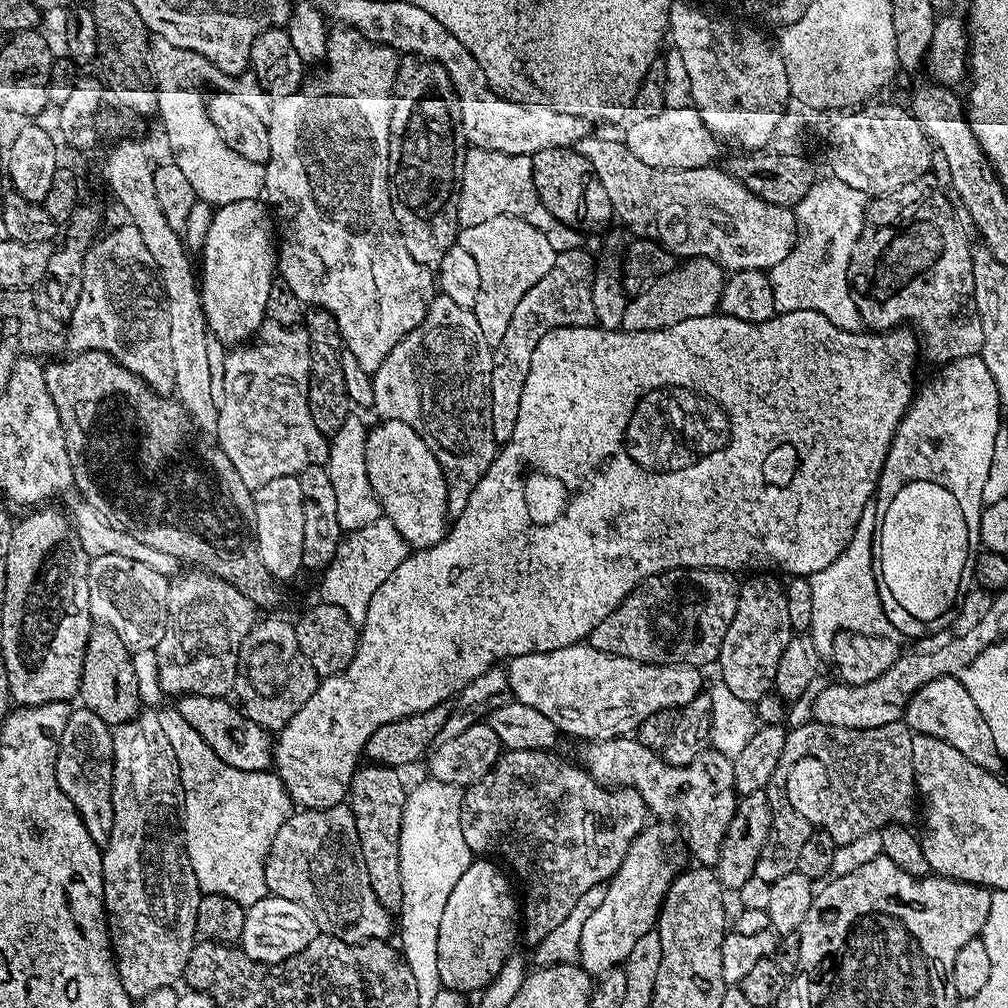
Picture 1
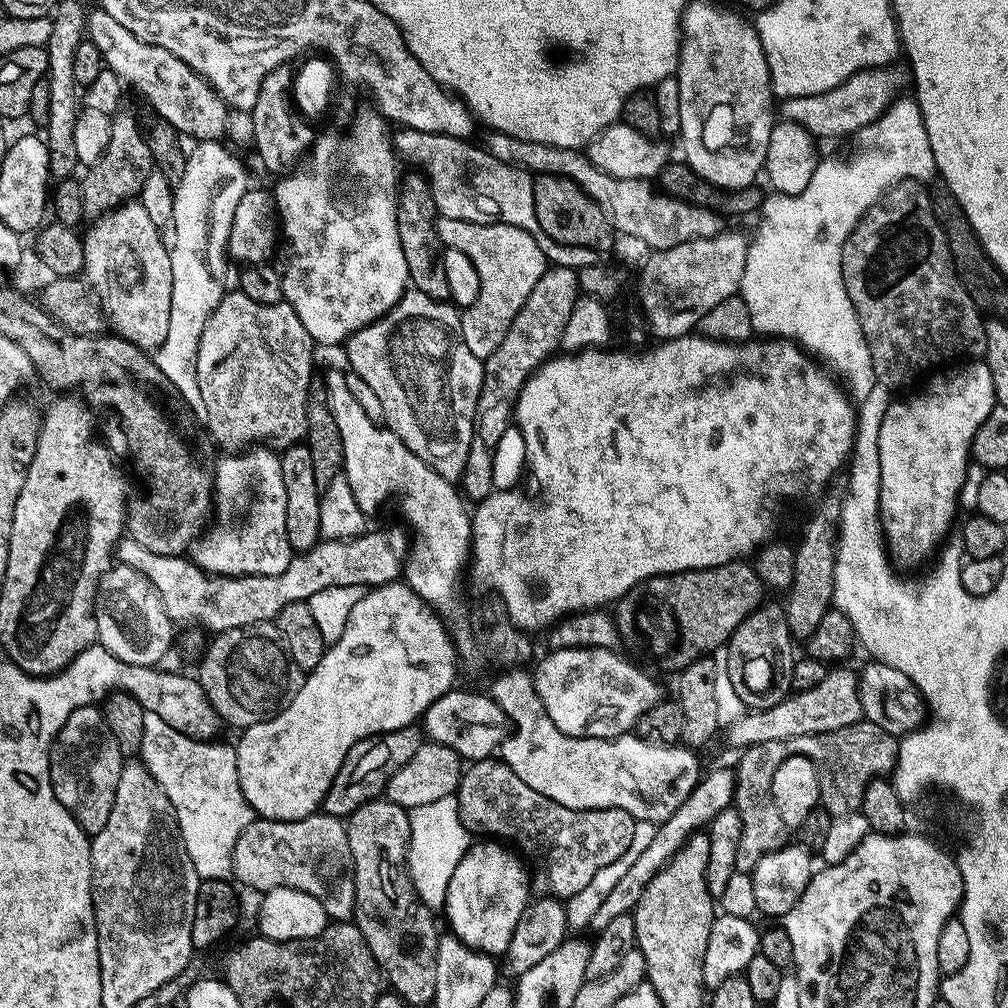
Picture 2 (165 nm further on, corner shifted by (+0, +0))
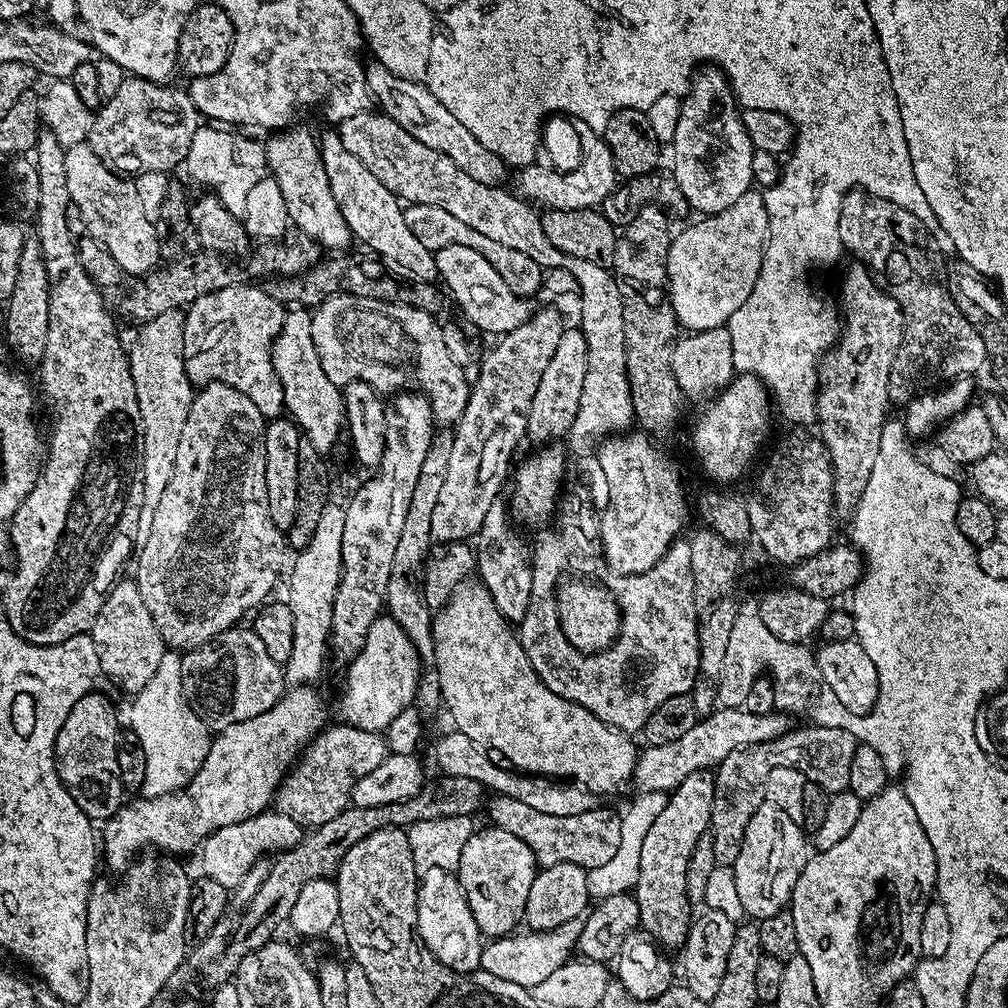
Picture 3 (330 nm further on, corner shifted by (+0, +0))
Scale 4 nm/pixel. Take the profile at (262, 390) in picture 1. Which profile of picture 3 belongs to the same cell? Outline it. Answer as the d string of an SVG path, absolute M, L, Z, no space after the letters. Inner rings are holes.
M252 282L224 284L187 305L184 364L191 384L225 384L246 394L266 418L279 417L285 411L284 387L272 361L272 343L280 337L285 315L285 305Z

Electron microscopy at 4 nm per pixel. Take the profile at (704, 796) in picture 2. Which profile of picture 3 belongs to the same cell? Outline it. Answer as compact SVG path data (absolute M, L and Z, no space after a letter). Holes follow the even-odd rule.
M585 911L566 923L543 933L525 932L526 934L522 935L522 932L518 932L514 935L497 937L484 947L480 959L481 971L530 990L547 979L549 975L554 974L559 966L568 963L580 941L587 918L588 912Z

